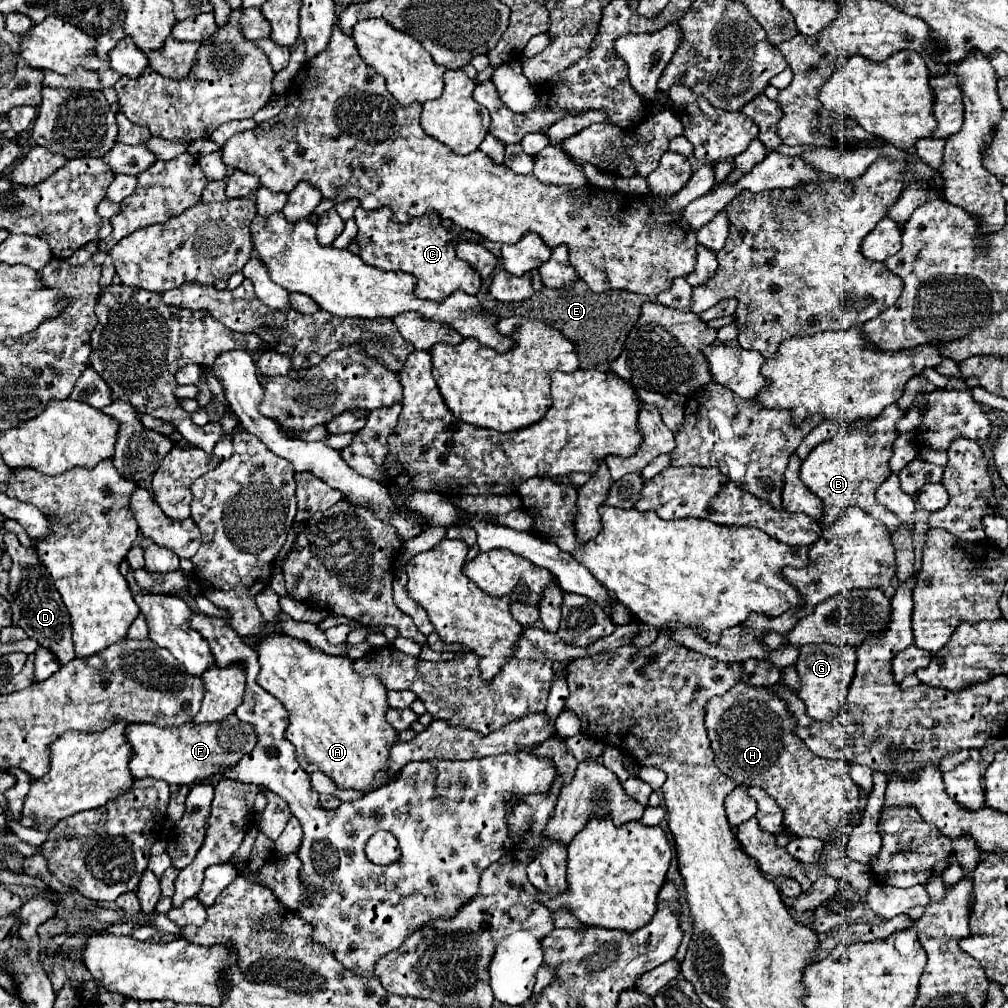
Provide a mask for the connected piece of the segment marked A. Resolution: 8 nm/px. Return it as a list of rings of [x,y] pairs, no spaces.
[[[286,634],[264,638],[258,644],[256,652],[260,656],[258,684],[284,704],[290,720],[286,728],[286,740],[296,746],[298,764],[306,772],[320,770],[330,776],[338,788],[356,790],[360,794],[368,794],[394,780],[394,776],[386,776],[378,786],[374,784],[374,776],[378,772],[388,772],[388,754],[392,744],[398,742],[396,730],[386,722],[386,712],[390,710],[386,698],[388,690],[376,676],[358,676],[348,656],[328,656],[316,648],[310,648],[306,642],[290,638]]]

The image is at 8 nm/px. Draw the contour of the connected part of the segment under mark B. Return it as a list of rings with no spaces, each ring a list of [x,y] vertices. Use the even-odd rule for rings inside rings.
[[[894,404],[894,408],[886,408],[884,412],[873,420],[872,424],[875,423],[876,429],[870,428],[870,433],[872,434],[856,432],[856,430],[840,432],[836,438],[818,444],[808,454],[808,458],[804,460],[802,470],[800,470],[800,480],[808,486],[810,492],[814,492],[824,502],[824,520],[822,520],[824,528],[834,524],[848,506],[858,506],[862,510],[868,510],[868,514],[872,514],[880,522],[888,524],[890,532],[898,530],[898,526],[900,526],[898,516],[894,516],[890,510],[886,512],[886,508],[882,508],[876,502],[876,490],[890,476],[888,460],[892,458],[892,444],[894,444],[894,440],[898,436],[894,426],[890,426],[890,422],[896,424],[900,418],[902,418],[902,412]],[[890,410],[892,410],[892,420],[890,420]],[[852,444],[864,446],[864,452],[862,454],[860,452],[858,454],[850,454]]]

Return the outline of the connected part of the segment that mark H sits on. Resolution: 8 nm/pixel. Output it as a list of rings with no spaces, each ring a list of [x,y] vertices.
[[[738,682],[726,694],[708,700],[706,728],[710,736],[710,746],[716,754],[716,766],[736,784],[758,786],[772,798],[776,798],[778,806],[784,810],[784,830],[788,834],[826,840],[830,830],[838,832],[858,812],[862,804],[862,788],[852,780],[852,776],[848,776],[848,762],[822,760],[808,752],[806,744],[794,734],[796,718],[788,710],[788,704],[778,698],[772,688]]]

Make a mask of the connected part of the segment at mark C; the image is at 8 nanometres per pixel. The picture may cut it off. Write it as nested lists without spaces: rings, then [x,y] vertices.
[[[356,208],[354,220],[358,224],[356,242],[360,244],[360,258],[380,270],[400,270],[416,276],[416,296],[444,302],[452,292],[464,290],[466,294],[478,294],[482,278],[468,262],[456,258],[456,238],[440,224],[436,212],[426,212],[420,218],[414,218],[408,224],[398,224],[392,220],[388,208],[364,210]]]

